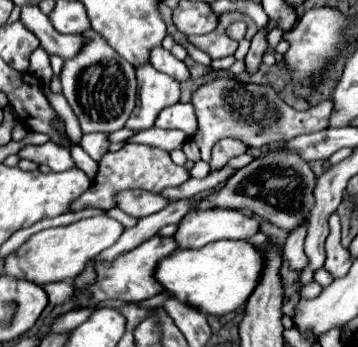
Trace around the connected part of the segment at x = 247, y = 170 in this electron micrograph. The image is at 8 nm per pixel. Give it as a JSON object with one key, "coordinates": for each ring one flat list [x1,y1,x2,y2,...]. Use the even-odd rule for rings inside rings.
{"coordinates":[[270,152,266,156,258,156,252,164,240,168,218,192,194,202,194,210,210,210,210,208,236,208,250,210,272,224,292,232,296,224,302,224,312,210,314,204,314,186,316,176,310,164,292,152]]}

